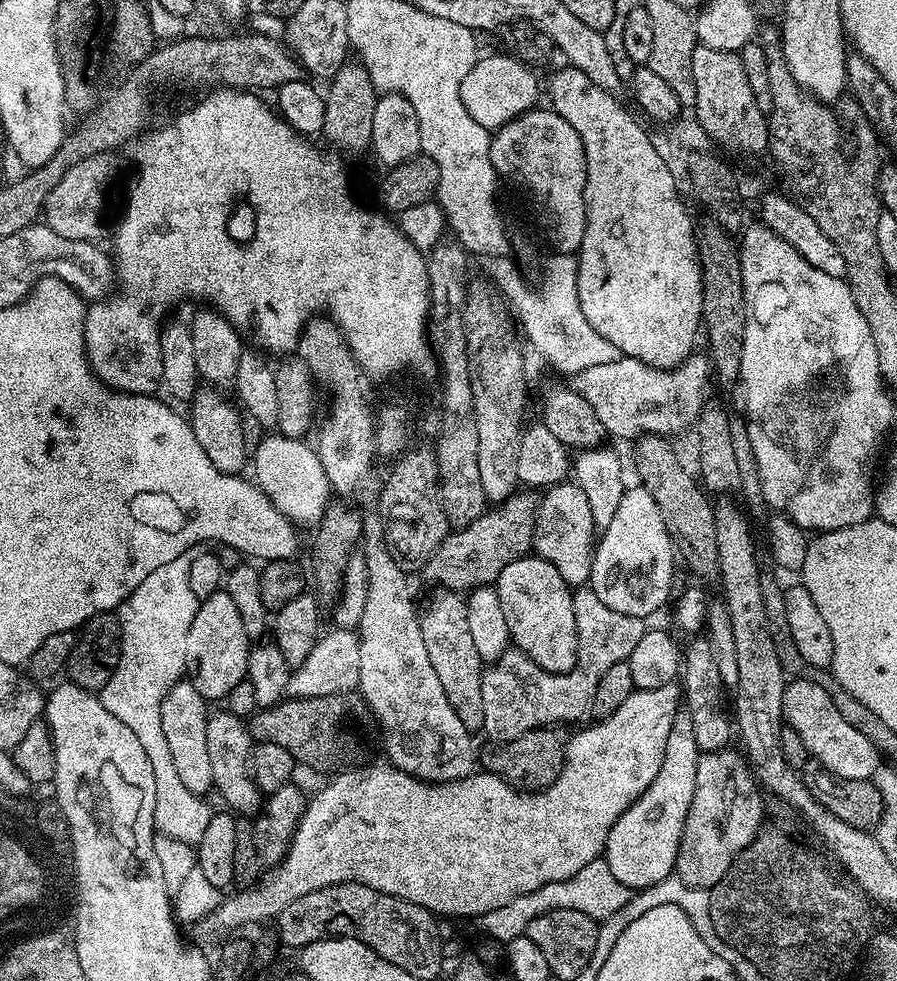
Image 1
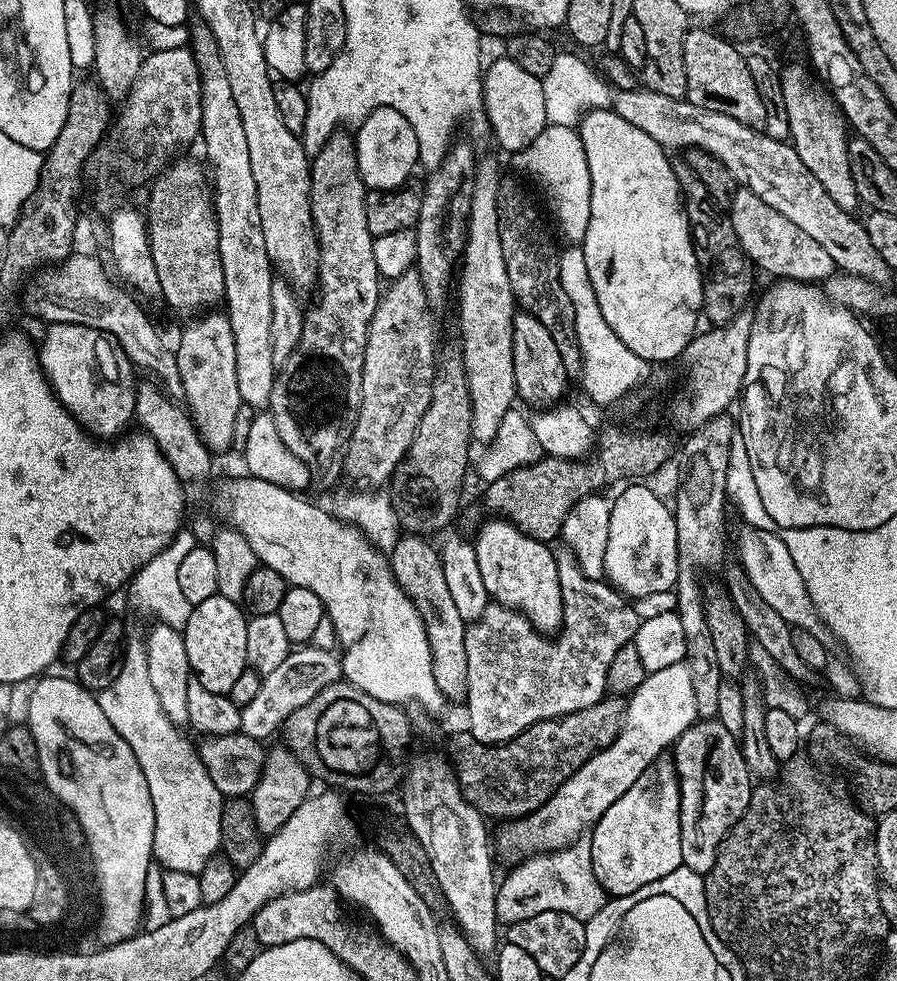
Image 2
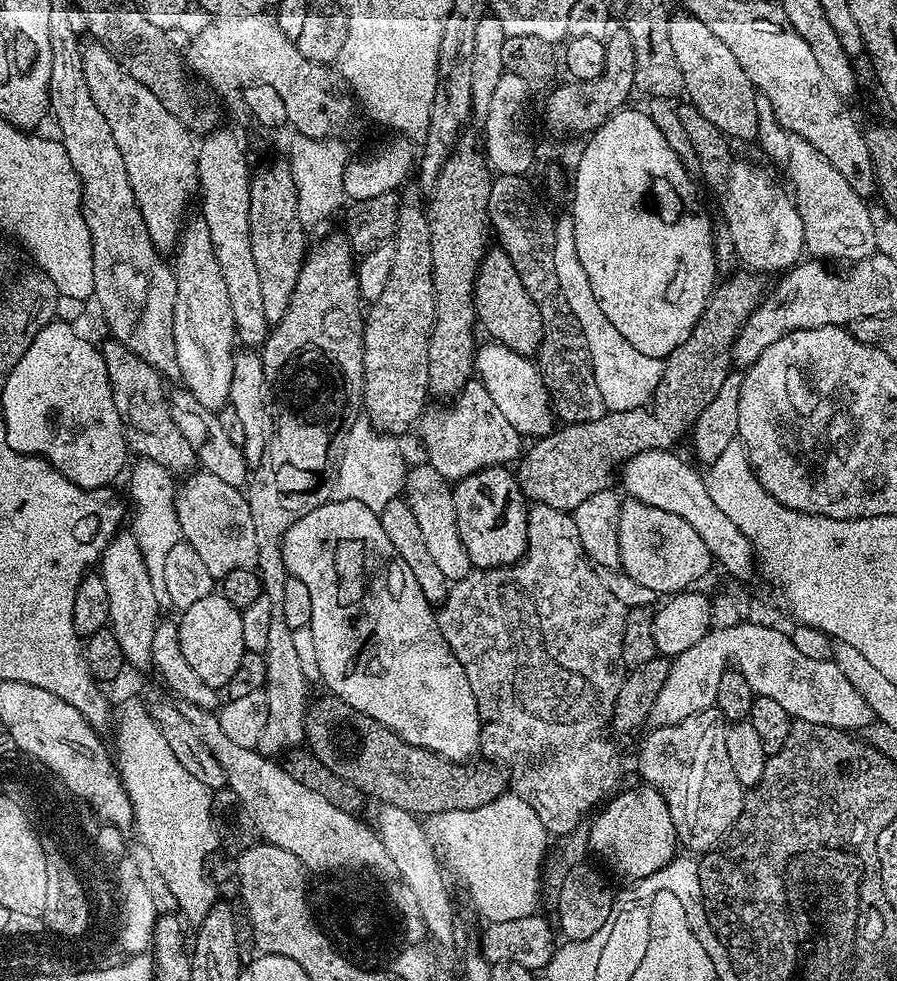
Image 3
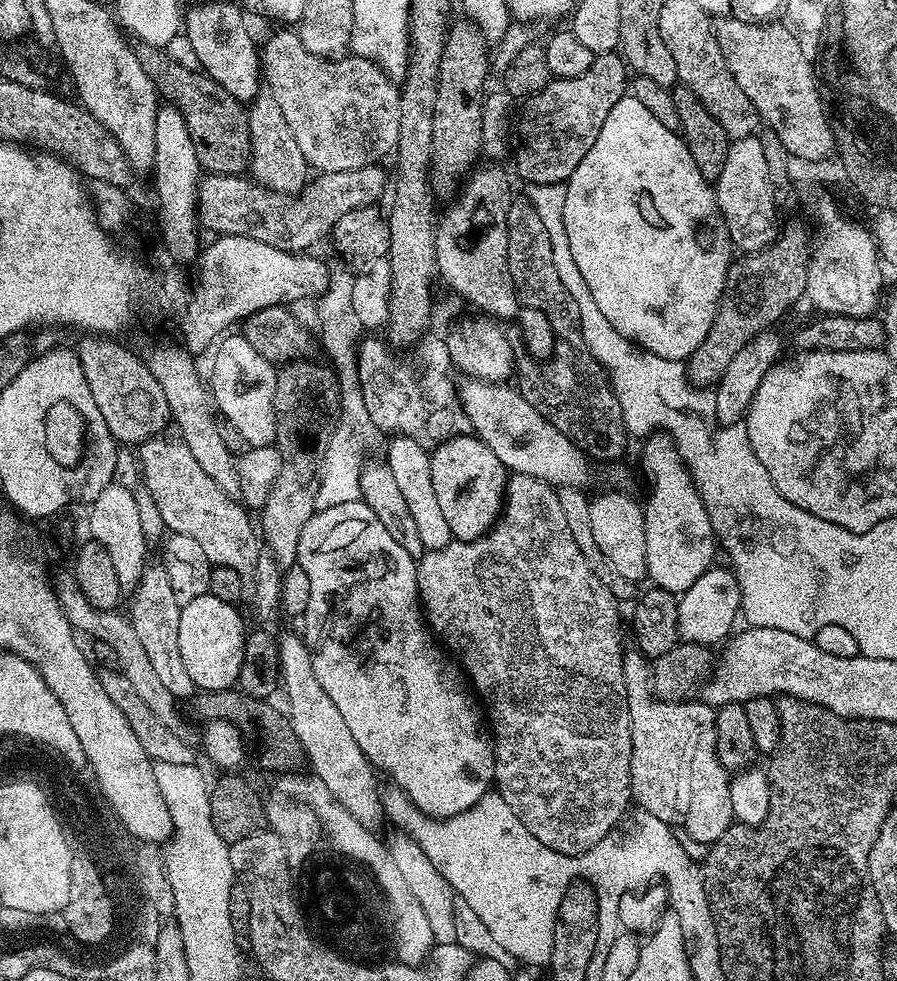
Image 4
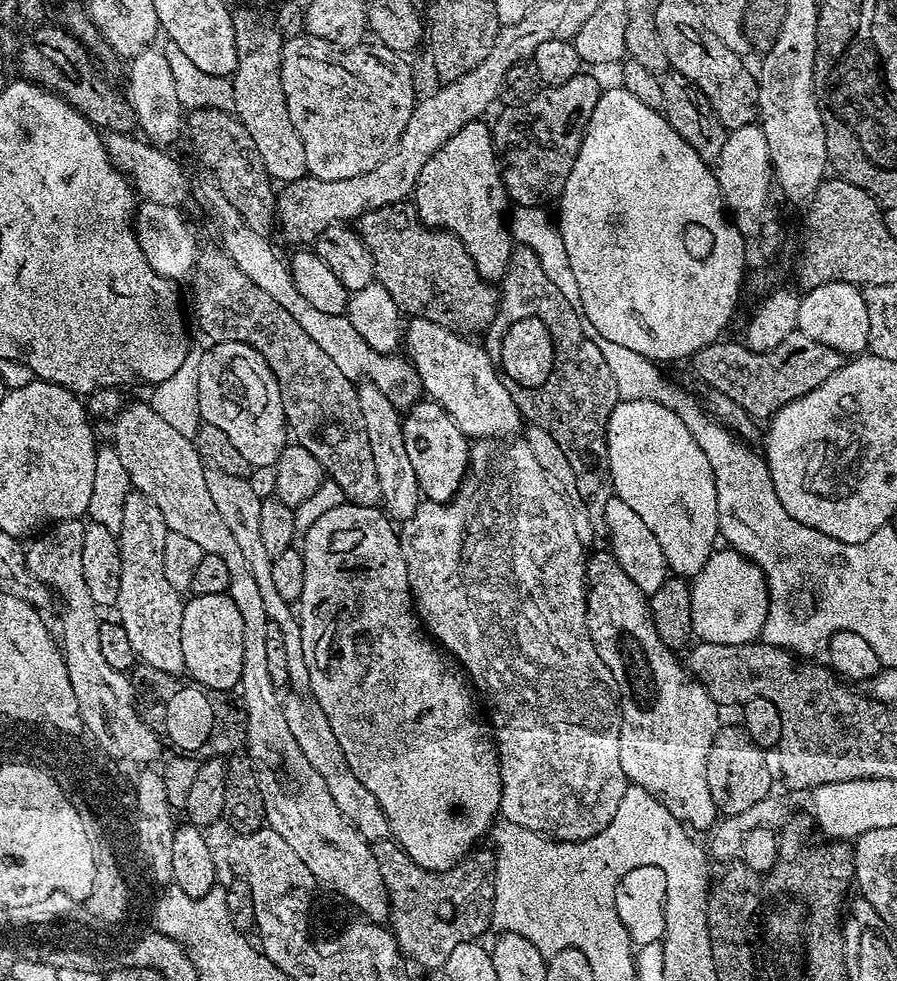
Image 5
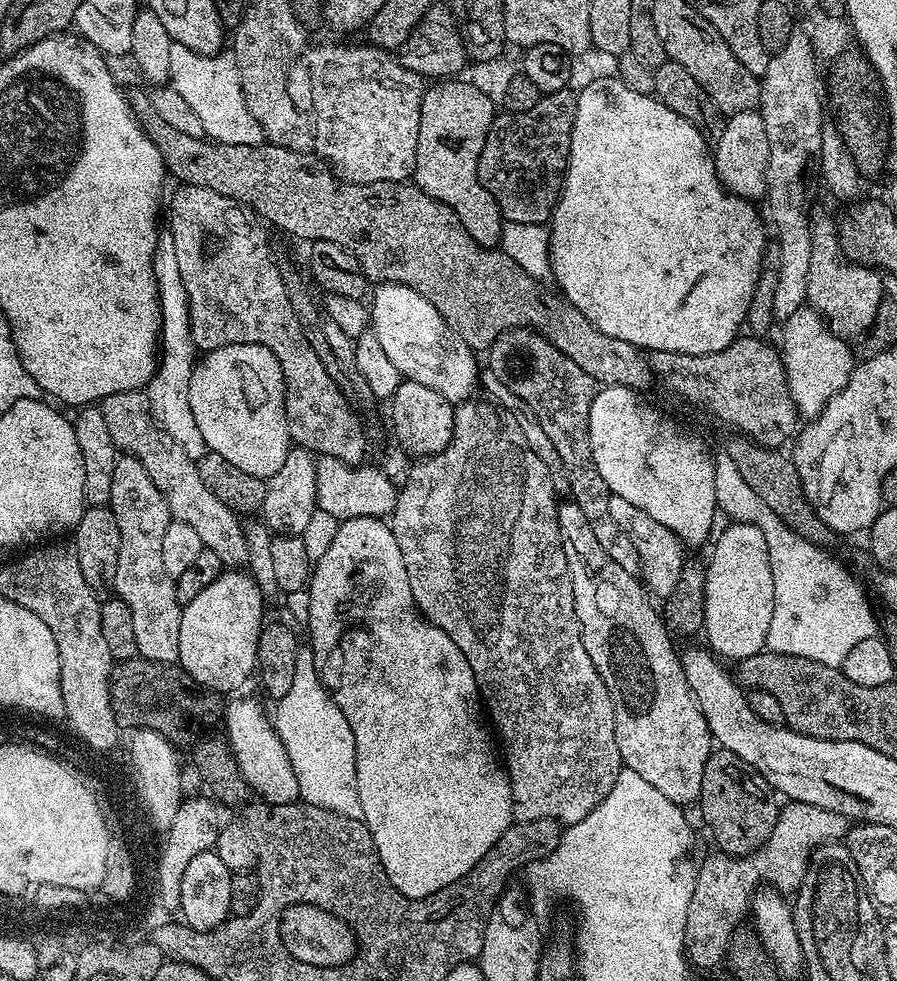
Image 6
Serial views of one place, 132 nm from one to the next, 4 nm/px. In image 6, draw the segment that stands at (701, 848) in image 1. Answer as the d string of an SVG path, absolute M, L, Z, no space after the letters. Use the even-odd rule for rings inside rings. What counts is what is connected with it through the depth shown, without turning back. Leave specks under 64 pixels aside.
M573 502L557 503L558 510L558 530L560 537L564 539L564 553L566 554L566 562L568 563L568 572L572 575L572 593L574 594L574 610L576 617L580 623L580 633L582 634L582 642L586 646L586 654L590 654L590 662L594 662L594 666L598 670L598 674L606 682L606 686L610 690L610 698L614 702L614 722L616 723L616 741L618 742L618 754L623 767L634 770L634 774L640 775L641 778L646 778L646 782L650 782L650 786L656 787L661 794L666 794L666 798L670 798L670 802L681 806L692 805L697 803L702 790L702 770L706 770L706 762L708 755L714 751L714 741L706 718L702 714L702 710L696 701L696 695L690 690L690 686L686 682L686 674L682 663L681 653L676 652L676 648L672 645L670 629L658 608L655 608L653 597L646 591L643 583L637 577L631 576L616 562L610 558L602 550L601 543L594 538L594 533L590 530L590 525L586 522L586 517L582 514L581 507Z

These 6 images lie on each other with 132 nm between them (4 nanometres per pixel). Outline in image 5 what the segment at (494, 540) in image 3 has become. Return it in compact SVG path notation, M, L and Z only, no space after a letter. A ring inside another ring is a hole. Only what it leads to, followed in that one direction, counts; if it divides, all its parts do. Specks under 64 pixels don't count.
M421 398L412 408L402 416L402 438L406 441L406 454L410 463L414 465L414 478L418 478L421 493L428 500L439 504L447 504L460 484L468 475L470 467L470 440L462 430L446 414L441 404L431 398Z

